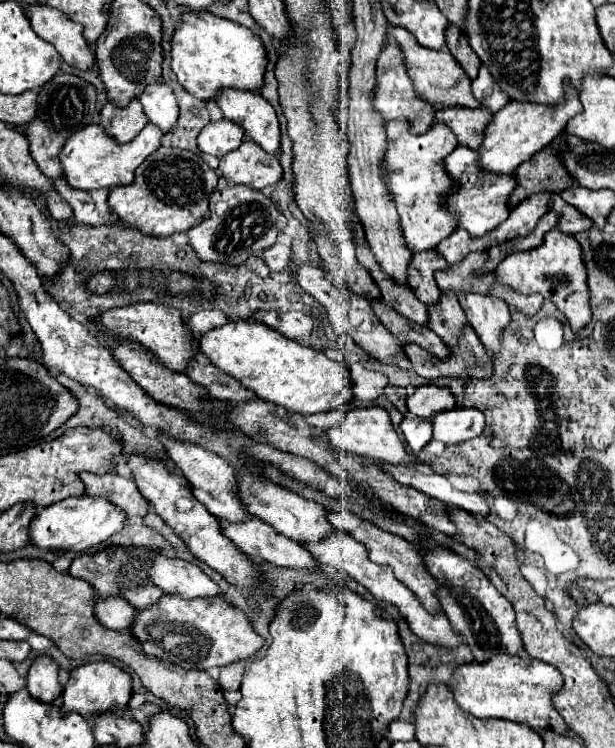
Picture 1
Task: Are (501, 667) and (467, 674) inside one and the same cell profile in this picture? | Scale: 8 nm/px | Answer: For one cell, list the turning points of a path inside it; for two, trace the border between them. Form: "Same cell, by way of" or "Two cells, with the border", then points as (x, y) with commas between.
Same cell, by way of (486, 673)

